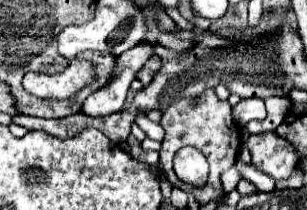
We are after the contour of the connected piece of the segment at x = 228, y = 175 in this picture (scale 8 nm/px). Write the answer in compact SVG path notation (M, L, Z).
M230 167L228 171L224 171L224 173L222 173L222 185L224 185L224 191L230 193L232 189L236 189L236 185L238 185L240 179L242 179L242 175L238 173L236 167Z

